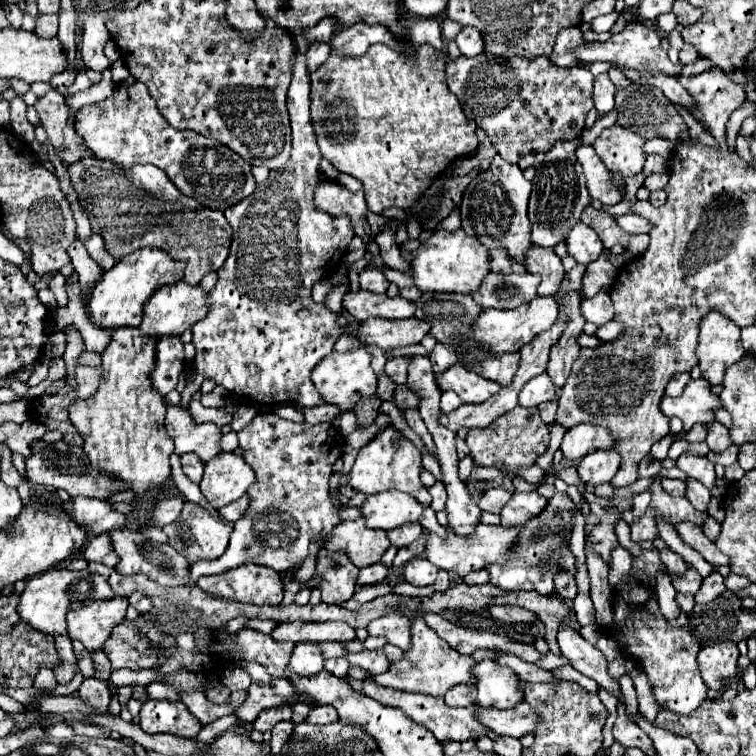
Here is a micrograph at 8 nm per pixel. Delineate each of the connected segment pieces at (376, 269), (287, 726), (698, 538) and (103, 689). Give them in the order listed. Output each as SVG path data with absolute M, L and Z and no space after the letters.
M374 255L370 259L370 267L362 269L360 271L360 287L366 289L366 291L374 291L374 293L386 293L388 289L388 279L384 277L382 273L382 267L384 267L384 261L380 259L380 255Z
M280 721L280 723L278 723L274 729L272 729L270 749L272 749L272 753L274 753L274 755L278 755L278 753L280 753L282 745L286 743L288 735L292 733L292 727L294 727L294 723L292 723L292 721Z
M680 523L676 525L678 535L682 537L682 541L690 547L694 547L710 565L730 565L728 557L714 545L714 541L710 541L700 527L692 525L692 523Z
M94 677L84 679L76 693L80 695L80 699L82 699L88 707L98 709L98 711L102 711L102 713L108 709L108 703L110 703L110 687L108 687L106 681L98 681L98 679L94 679Z

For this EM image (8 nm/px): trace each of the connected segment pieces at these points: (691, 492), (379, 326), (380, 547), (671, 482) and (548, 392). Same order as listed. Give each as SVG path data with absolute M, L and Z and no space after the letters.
M686 479L686 499L692 503L694 509L706 511L710 501L710 491L696 479Z
M372 317L360 323L358 341L362 345L378 345L380 349L396 349L420 343L420 339L430 331L430 323L420 321L416 317L388 321L382 317Z
M364 517L346 523L354 525L344 527L344 523L340 523L328 541L324 541L324 547L330 551L344 551L356 567L378 563L384 551L390 547L388 535L382 529L368 529Z
M664 477L660 483L662 483L664 491L668 491L668 495L674 495L674 497L676 497L676 495L684 495L684 481Z
M546 373L532 377L520 391L520 405L522 407L536 407L544 401L554 397L554 383Z

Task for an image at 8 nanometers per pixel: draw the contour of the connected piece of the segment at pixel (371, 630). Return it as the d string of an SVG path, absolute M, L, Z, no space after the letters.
M390 613L386 617L374 619L372 623L368 623L366 631L368 635L384 637L386 643L396 645L404 651L410 647L410 619L400 613Z

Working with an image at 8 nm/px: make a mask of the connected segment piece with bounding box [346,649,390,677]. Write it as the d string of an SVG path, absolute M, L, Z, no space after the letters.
M362 651L356 655L348 655L346 657L350 661L350 667L360 667L364 671L368 671L368 675L378 675L384 673L390 667L390 661L384 657L384 651Z

